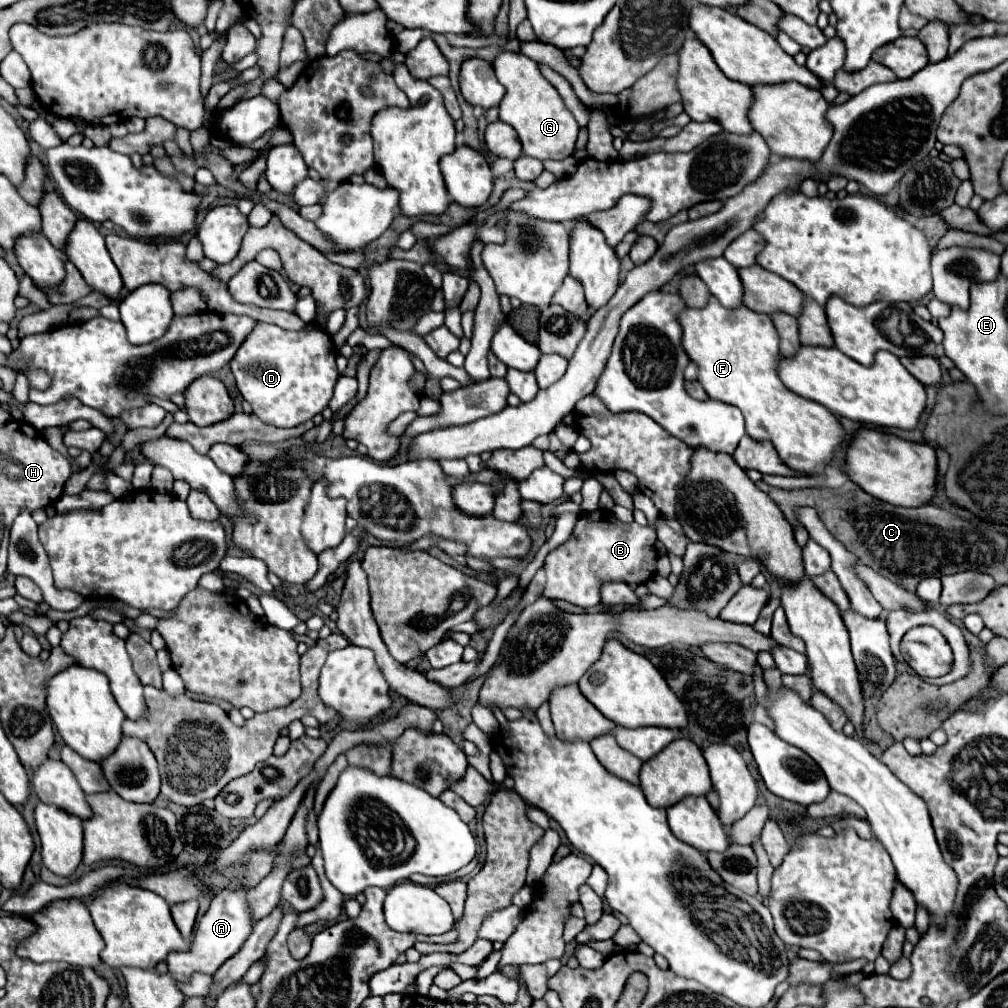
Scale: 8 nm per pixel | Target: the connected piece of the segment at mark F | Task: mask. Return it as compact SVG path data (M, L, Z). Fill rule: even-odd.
M715 297L709 299L705 309L685 309L679 313L679 323L683 327L683 347L691 361L699 365L699 383L711 399L719 399L723 403L735 405L741 409L745 417L745 431L755 441L771 441L777 449L781 461L793 469L803 471L805 475L821 475L821 469L833 461L837 447L845 439L845 429L829 409L821 409L821 405L813 405L813 401L801 401L801 397L793 397L789 389L785 389L779 379L779 333L769 315L753 313L751 309L725 309Z

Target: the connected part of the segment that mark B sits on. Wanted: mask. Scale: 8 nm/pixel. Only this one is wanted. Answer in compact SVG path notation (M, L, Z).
M605 509L585 513L579 517L571 537L547 555L547 585L543 595L549 599L563 599L579 607L593 607L601 601L601 581L625 581L631 585L641 585L655 577L659 557L653 545L655 539L655 529L651 525L643 527L635 521L617 521L617 517Z

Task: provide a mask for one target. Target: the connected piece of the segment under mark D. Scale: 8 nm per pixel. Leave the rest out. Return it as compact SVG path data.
M257 323L229 365L243 399L251 403L259 419L277 427L293 427L313 419L313 415L327 407L339 377L335 357L337 347L333 339L315 323L309 323L301 331L285 331L271 323Z

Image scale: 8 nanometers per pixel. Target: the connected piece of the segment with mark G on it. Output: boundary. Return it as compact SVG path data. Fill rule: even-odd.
M499 51L493 61L499 83L505 87L505 97L499 105L499 119L511 125L523 145L523 155L545 159L565 159L573 155L579 125L573 113L563 103L559 91L541 75L537 63L523 53Z

